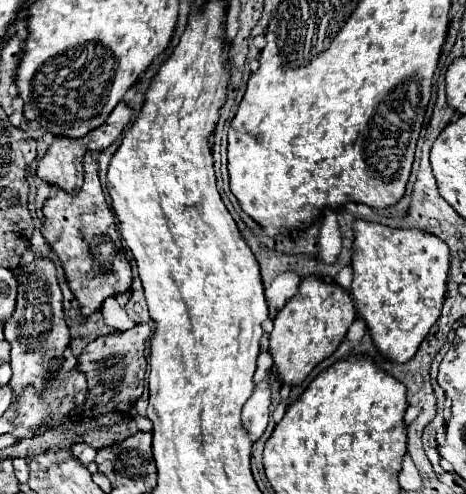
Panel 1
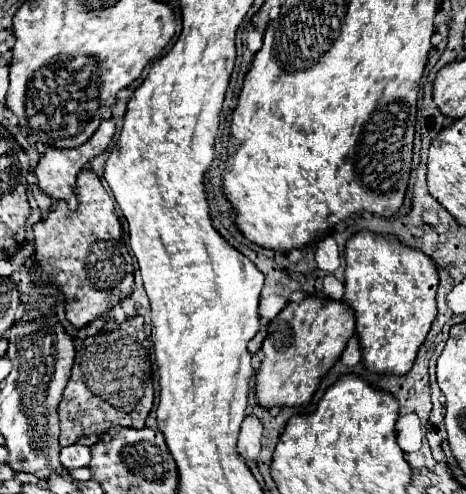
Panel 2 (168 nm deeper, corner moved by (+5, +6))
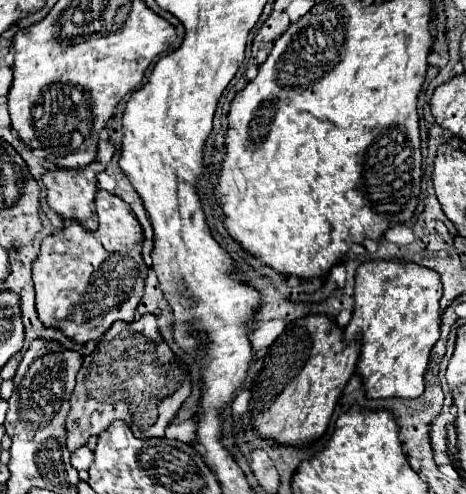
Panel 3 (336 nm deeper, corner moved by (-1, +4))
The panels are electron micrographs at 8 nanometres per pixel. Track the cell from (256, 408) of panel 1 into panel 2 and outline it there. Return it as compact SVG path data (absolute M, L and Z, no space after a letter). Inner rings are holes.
M248 414L242 420L240 426L240 436L238 436L238 454L246 460L256 460L260 452L260 438L262 438L262 422L254 416Z

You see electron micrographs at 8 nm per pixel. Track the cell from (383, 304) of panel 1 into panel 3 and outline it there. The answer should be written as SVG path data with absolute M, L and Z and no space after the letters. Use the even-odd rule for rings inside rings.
M366 262L358 266L354 314L344 330L346 342L360 338L358 374L368 398L412 400L424 392L424 372L432 346L440 338L440 276L424 266L404 262Z

